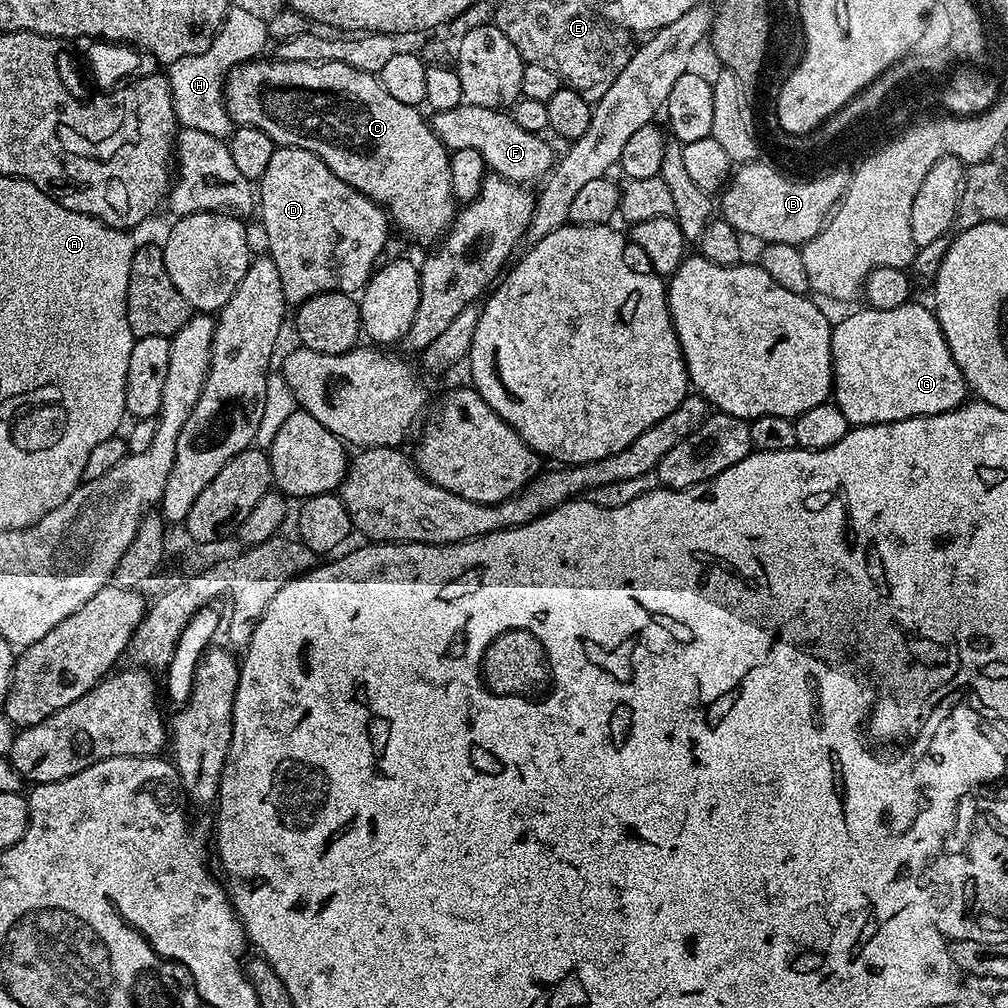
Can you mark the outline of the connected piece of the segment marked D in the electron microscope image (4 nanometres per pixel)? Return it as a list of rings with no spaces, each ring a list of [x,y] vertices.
[[[277,147],[270,166],[266,166],[266,174],[258,181],[258,212],[259,208],[264,236],[268,239],[267,255],[272,257],[282,278],[284,299],[292,306],[299,306],[323,292],[359,293],[377,267],[380,251],[388,240],[388,213],[369,196],[342,182],[342,178],[310,150]]]

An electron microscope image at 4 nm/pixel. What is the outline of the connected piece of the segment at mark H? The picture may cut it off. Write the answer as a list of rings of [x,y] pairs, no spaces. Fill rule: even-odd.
[[[229,7],[214,42],[210,42],[202,54],[190,54],[167,65],[166,75],[177,121],[184,128],[202,130],[202,134],[227,137],[234,125],[224,105],[224,79],[237,64],[263,57],[267,44],[270,44],[268,21],[241,8]]]

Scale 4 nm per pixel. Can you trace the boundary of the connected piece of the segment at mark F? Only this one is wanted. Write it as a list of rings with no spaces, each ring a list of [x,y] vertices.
[[[465,102],[454,106],[454,110],[432,112],[430,123],[432,133],[438,137],[445,148],[452,152],[478,150],[478,154],[482,154],[485,165],[501,180],[528,186],[531,185],[531,180],[539,181],[553,167],[552,148],[543,140],[545,137],[522,129],[512,114],[499,108],[474,106]]]

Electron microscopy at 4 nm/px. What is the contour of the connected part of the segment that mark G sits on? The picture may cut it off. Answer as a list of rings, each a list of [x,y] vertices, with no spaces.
[[[907,302],[892,310],[874,309],[869,306],[862,307],[861,312],[852,312],[845,320],[836,320],[832,329],[832,395],[831,399],[846,414],[849,425],[885,424],[886,422],[898,422],[906,418],[918,418],[919,416],[933,416],[949,412],[959,408],[969,399],[970,389],[964,381],[962,370],[958,370],[958,362],[954,362],[954,354],[942,334],[942,326],[936,321],[935,311],[931,307],[923,308],[915,302]]]

